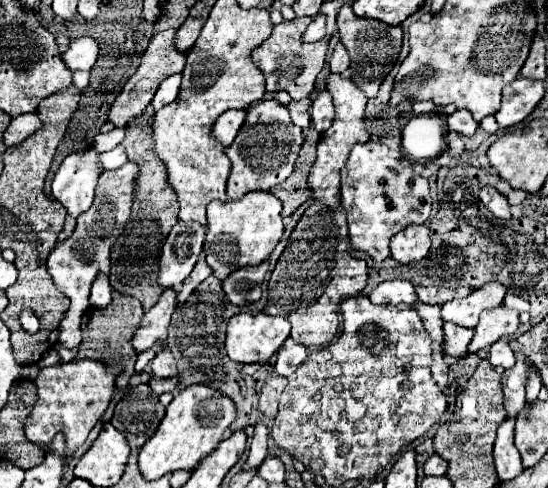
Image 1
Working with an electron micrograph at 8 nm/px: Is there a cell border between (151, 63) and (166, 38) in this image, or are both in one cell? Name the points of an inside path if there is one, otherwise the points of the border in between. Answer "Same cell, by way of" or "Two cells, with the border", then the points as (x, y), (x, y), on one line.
Same cell, by way of (154, 47)

